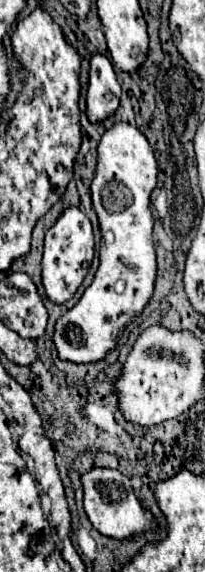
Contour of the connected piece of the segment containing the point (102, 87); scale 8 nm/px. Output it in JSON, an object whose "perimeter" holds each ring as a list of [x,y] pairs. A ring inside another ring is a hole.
{"perimeter":[[[93,55],[87,89],[87,117],[91,123],[101,123],[119,107],[121,85],[115,77],[113,65],[105,55]]]}

